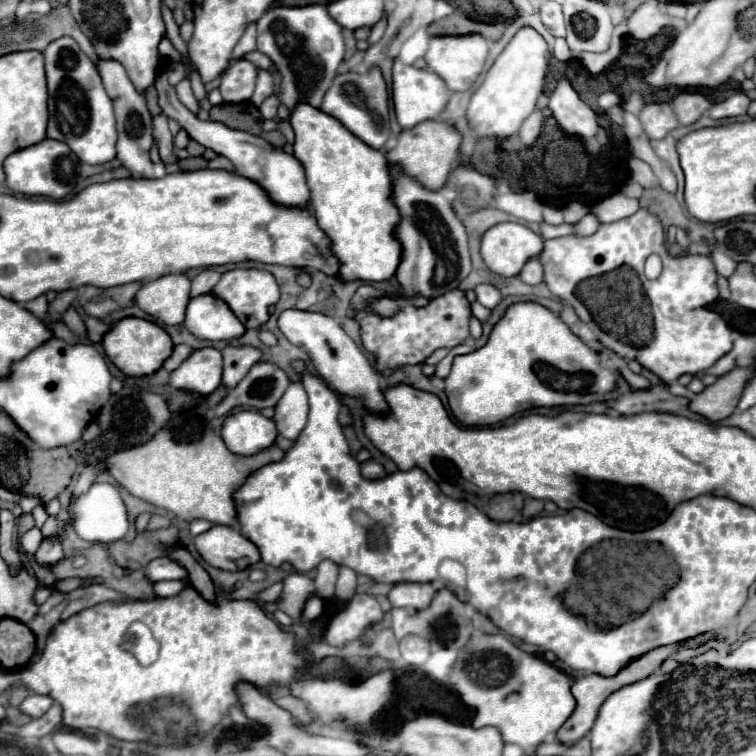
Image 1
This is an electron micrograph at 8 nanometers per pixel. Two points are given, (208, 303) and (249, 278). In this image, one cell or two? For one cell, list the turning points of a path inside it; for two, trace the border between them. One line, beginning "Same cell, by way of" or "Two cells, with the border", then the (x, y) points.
Two cells, with the border (212, 292), (213, 295), (217, 295), (217, 297), (220, 297), (229, 305), (231, 311), (235, 313), (237, 319), (245, 325), (246, 329)

